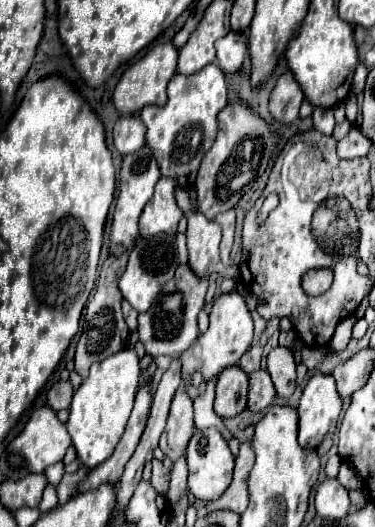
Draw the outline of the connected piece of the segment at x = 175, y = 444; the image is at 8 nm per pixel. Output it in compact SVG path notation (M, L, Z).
M179 388L173 396L171 410L167 416L167 426L161 434L159 448L165 456L171 460L177 460L181 454L185 454L187 442L191 438L193 430L193 402L185 388Z

